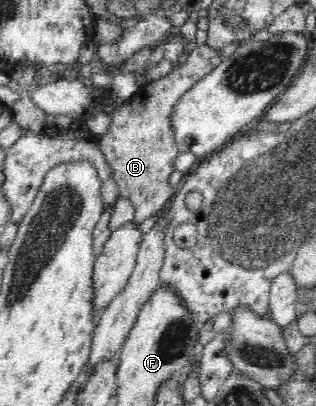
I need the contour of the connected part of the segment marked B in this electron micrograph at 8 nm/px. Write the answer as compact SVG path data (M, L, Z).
M197 45L182 66L176 66L166 76L139 88L111 116L108 132L100 138L99 143L108 163L112 165L119 195L130 199L134 205L134 225L139 226L154 214L160 215L167 208L175 188L168 181L174 171L171 160L178 154L171 137L173 132L169 114L172 105L183 92L205 74L212 72L220 62L222 57L218 51L208 45Z

